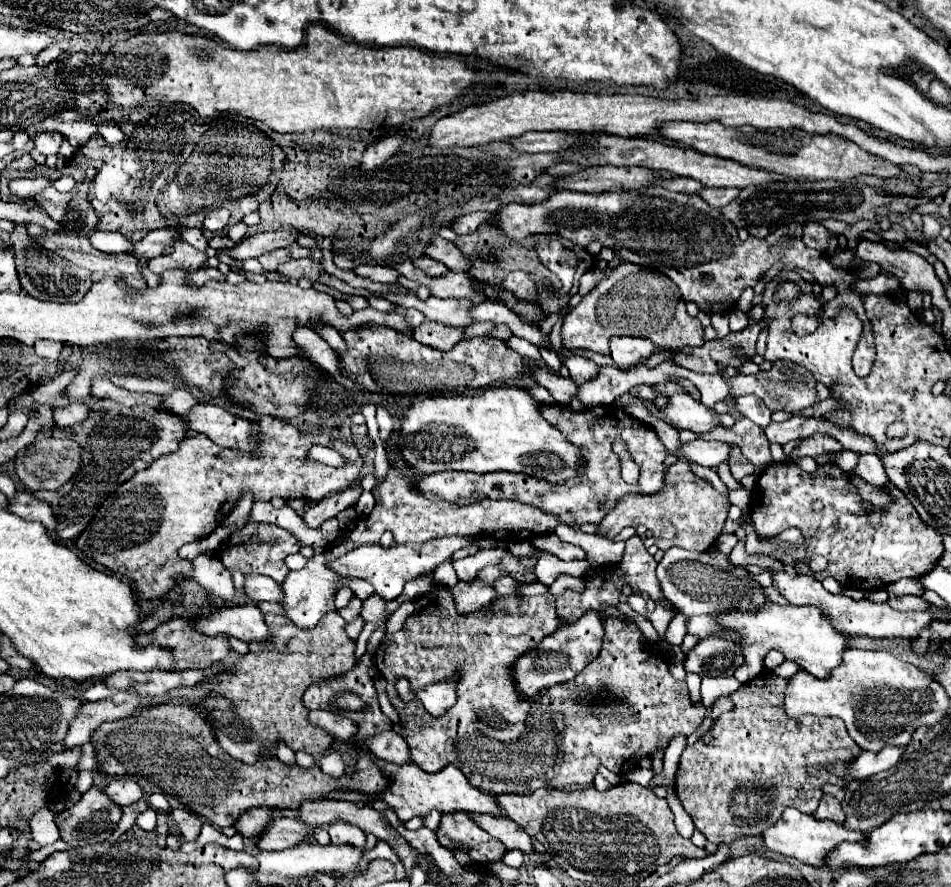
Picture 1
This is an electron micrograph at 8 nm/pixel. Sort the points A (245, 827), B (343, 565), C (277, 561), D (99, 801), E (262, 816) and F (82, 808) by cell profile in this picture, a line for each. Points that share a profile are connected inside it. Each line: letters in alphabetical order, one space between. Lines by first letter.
A E
B
C
D F

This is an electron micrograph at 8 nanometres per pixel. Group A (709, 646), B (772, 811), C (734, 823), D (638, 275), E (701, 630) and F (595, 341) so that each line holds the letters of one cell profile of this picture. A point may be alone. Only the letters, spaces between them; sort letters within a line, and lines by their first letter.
A
B C
D F
E

